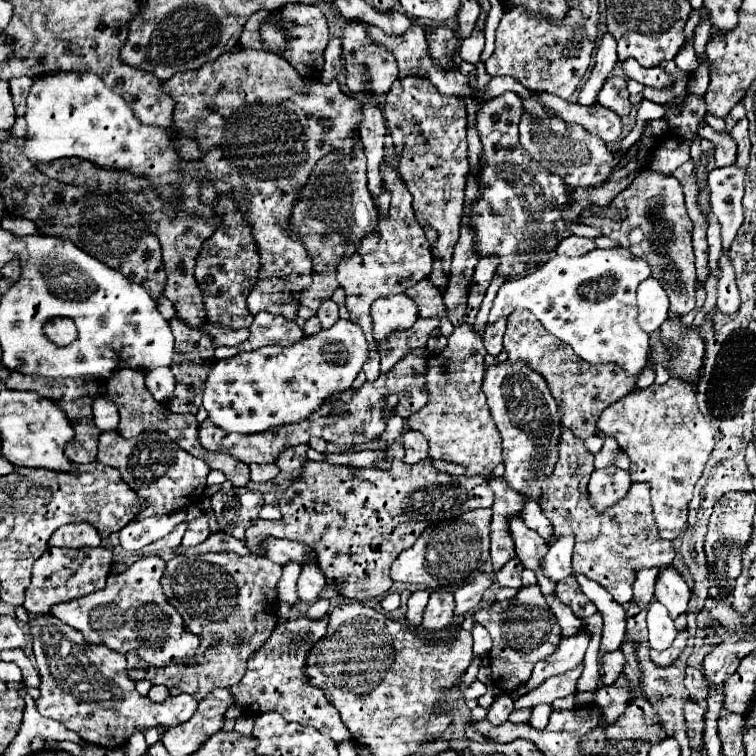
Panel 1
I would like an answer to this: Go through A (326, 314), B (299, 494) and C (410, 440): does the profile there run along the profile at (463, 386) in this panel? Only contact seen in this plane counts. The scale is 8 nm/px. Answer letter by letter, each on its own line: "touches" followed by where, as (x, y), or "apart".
A: apart
B: touches (475, 475)
C: touches (423, 436)

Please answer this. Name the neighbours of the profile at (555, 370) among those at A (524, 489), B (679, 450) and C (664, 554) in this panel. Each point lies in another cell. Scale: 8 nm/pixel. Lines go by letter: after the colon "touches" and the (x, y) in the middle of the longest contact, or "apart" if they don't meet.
A: touches (546, 385)
B: touches (609, 405)
C: touches (572, 433)

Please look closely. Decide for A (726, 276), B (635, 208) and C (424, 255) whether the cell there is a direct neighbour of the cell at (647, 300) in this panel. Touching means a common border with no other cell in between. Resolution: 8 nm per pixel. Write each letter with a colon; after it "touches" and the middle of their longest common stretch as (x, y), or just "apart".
A: apart
B: touches (665, 292)
C: apart

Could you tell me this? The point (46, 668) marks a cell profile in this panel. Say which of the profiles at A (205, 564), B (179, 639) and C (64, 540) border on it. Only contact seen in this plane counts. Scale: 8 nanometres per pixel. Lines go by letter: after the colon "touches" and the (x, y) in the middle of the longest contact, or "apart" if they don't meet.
A: touches (185, 693)
B: touches (84, 636)
C: apart

